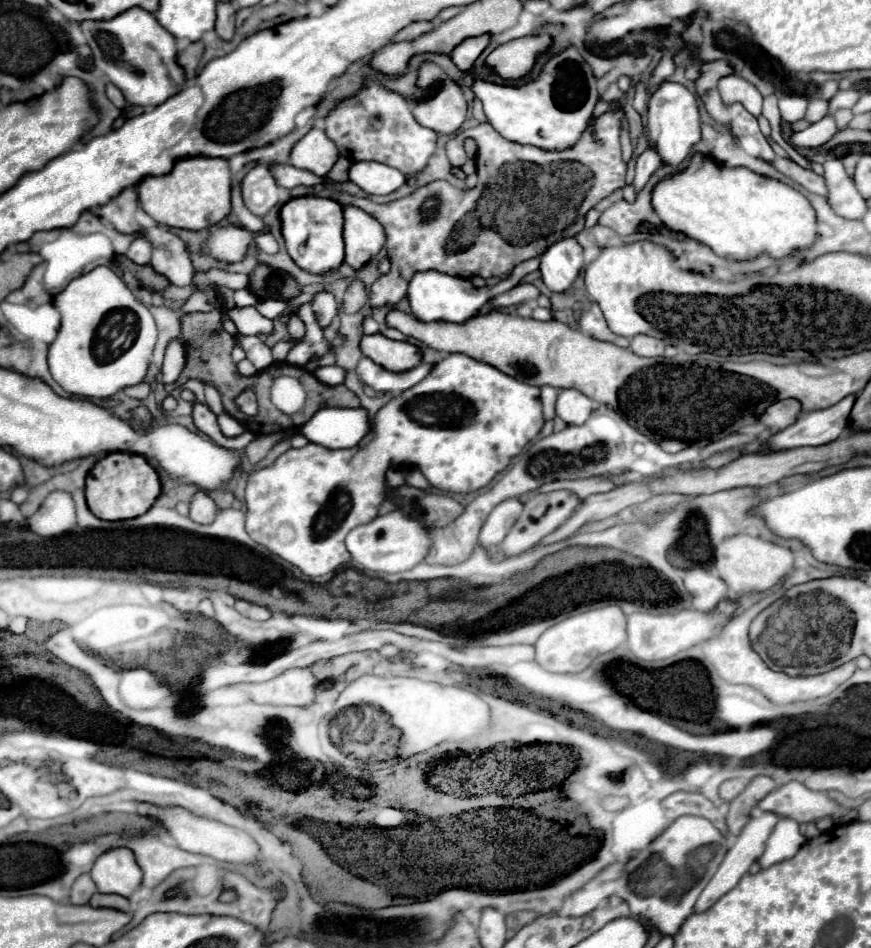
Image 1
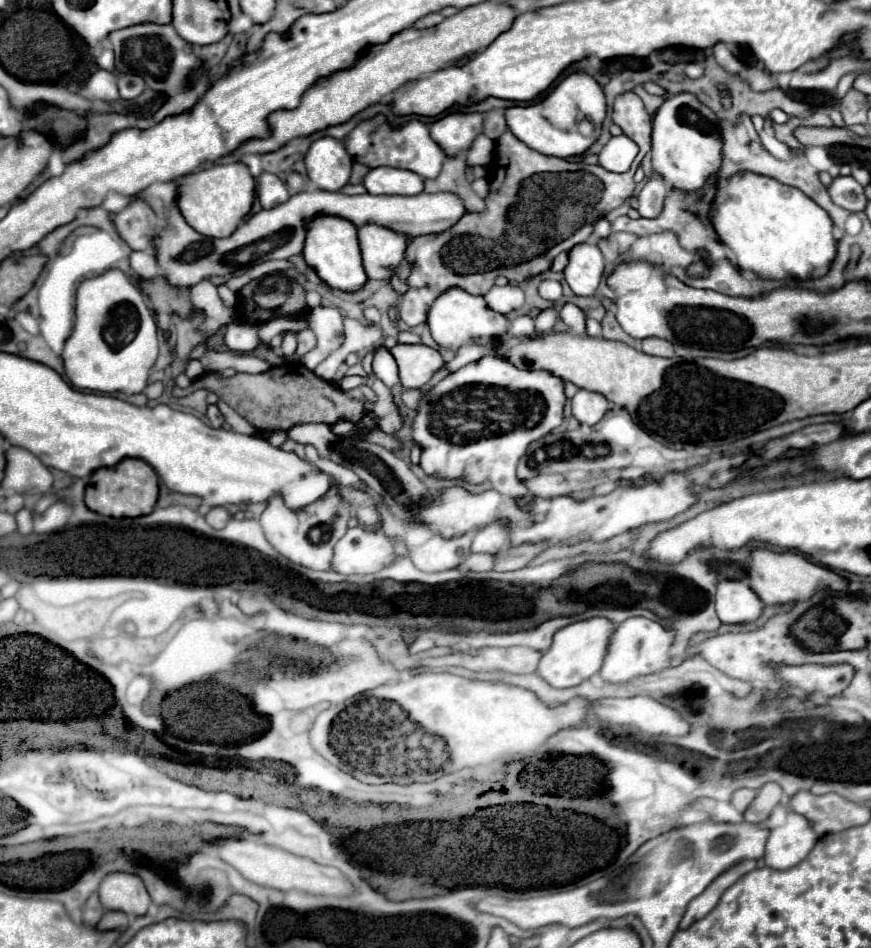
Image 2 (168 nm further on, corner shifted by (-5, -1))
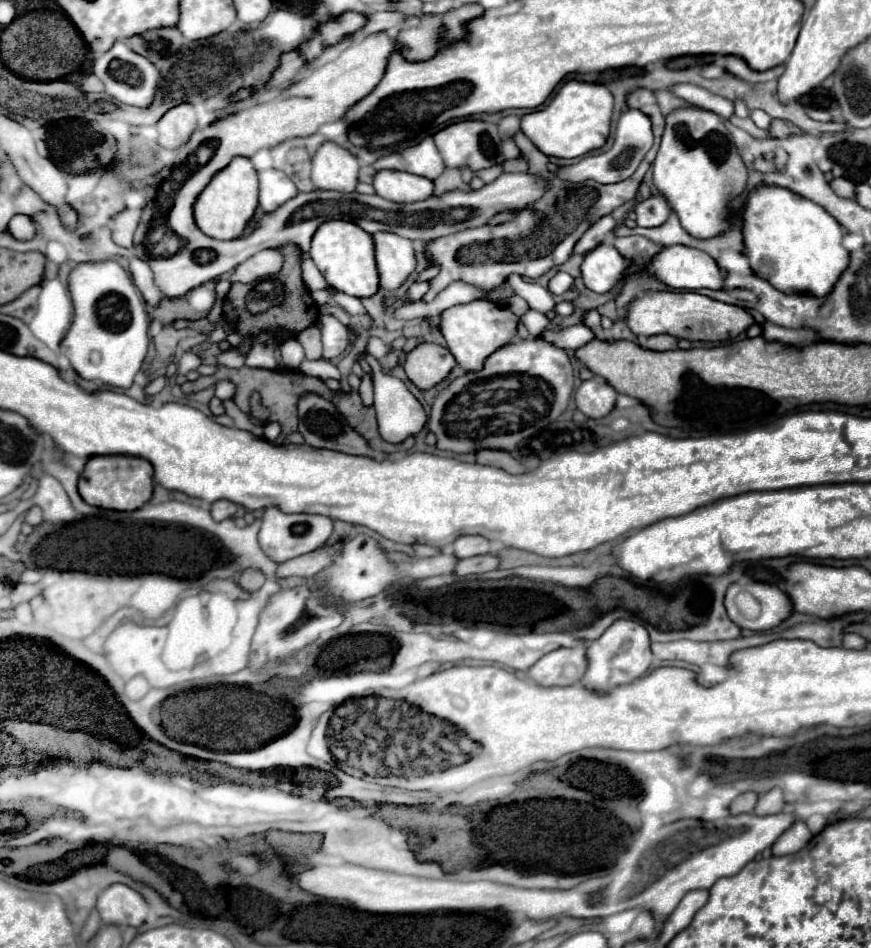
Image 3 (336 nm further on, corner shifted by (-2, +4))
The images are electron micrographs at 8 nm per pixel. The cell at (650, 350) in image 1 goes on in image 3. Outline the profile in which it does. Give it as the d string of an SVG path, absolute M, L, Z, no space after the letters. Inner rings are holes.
M657 334L649 336L643 340L643 346L649 350L675 350L677 348L677 338L669 334Z

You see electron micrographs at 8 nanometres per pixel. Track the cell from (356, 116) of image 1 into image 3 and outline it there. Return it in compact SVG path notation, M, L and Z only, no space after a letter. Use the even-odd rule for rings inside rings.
M429 136L421 140L417 146L405 148L403 152L377 160L373 168L375 170L401 170L401 172L409 172L409 174L417 174L417 176L435 180L445 170L445 162L441 160L441 154L437 152L433 138Z

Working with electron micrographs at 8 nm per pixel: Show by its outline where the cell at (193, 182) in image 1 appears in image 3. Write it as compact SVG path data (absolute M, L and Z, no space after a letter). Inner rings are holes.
M233 158L227 168L217 172L195 202L195 222L199 230L217 240L235 240L243 236L245 226L257 210L257 172L249 158Z

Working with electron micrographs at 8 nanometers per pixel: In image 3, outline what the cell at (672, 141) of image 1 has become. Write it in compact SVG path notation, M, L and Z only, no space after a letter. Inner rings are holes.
M681 108L667 116L667 126L663 132L661 148L653 162L653 184L663 194L671 206L671 210L679 216L681 226L693 238L715 238L729 230L729 204L733 198L745 194L747 190L747 168L731 142L731 134L727 132L723 120L709 110L699 108Z

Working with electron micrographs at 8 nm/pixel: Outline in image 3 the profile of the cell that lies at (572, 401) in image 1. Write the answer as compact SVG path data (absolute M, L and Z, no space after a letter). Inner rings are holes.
M601 378L585 380L575 392L577 408L589 418L603 418L607 416L617 400L617 392Z

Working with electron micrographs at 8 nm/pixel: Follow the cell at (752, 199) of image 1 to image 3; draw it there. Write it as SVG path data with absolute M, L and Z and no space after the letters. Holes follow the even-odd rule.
M759 186L755 188L751 194L749 194L749 200L747 200L747 206L745 206L745 214L743 214L743 238L745 238L745 248L747 248L747 256L751 258L751 268L755 270L757 276L765 278L769 284L773 284L777 290L785 292L785 294L803 294L807 292L809 296L827 296L831 290L833 290L833 284L837 282L837 276L841 276L841 272L845 272L845 268L849 266L849 252L843 248L841 240L845 236L845 230L841 228L841 224L837 220L833 220L833 216L829 216L829 212L825 212L819 204L813 204L811 200L805 200L803 196L797 196L793 192L789 192L787 188L777 188L777 186Z

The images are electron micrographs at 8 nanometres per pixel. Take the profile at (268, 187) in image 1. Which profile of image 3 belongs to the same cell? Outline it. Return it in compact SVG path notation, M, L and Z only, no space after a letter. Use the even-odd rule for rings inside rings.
M281 170L259 172L259 208L261 212L275 212L281 204L297 196L297 186Z

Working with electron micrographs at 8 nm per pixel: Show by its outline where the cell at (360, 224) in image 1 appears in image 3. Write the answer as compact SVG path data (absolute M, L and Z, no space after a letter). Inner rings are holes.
M377 232L375 250L377 250L377 268L381 276L381 288L397 290L409 274L415 272L415 250L413 242L403 236L393 236L393 232Z

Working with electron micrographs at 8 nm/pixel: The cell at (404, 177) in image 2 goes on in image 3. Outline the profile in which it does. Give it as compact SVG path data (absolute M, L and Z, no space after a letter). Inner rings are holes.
M381 170L375 176L375 192L391 202L407 204L407 202L421 202L429 196L435 196L433 182L415 176L409 172L395 172L395 170Z

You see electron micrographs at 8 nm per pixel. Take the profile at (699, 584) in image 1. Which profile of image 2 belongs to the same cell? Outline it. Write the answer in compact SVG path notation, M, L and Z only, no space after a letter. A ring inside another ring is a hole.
M726 579L716 585L716 615L722 623L750 623L762 611L762 601L742 579Z

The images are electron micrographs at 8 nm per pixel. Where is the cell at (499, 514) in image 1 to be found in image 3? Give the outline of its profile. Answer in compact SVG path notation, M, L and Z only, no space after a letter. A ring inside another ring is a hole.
M461 536L453 542L453 554L457 558L471 558L479 554L487 554L491 550L491 542L483 536Z

